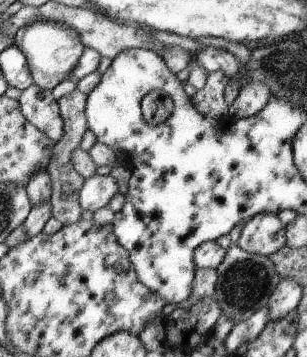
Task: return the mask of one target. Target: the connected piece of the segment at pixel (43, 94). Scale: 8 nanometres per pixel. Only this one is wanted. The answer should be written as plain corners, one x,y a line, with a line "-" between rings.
32,84
21,90
17,102
26,122
30,122
54,143
62,138
63,122
51,90

